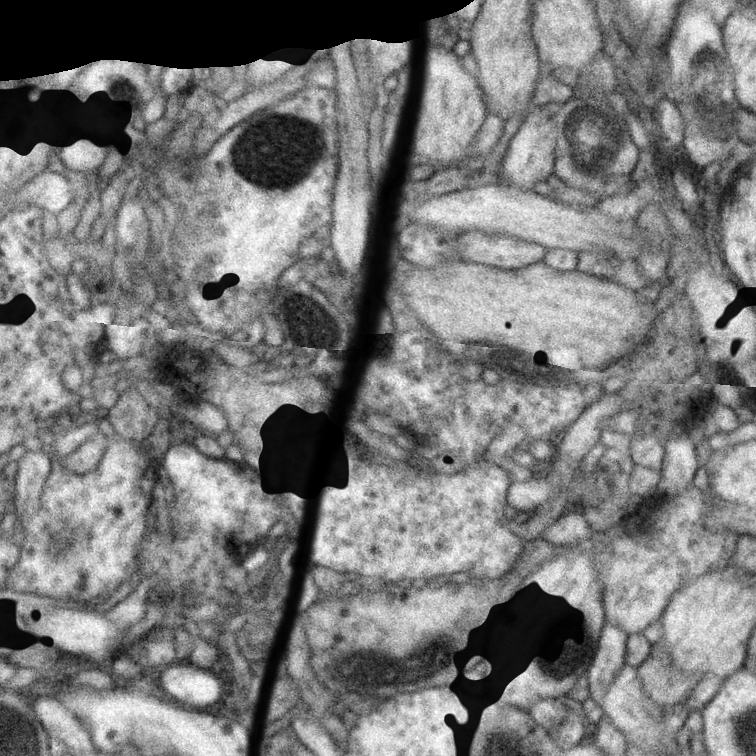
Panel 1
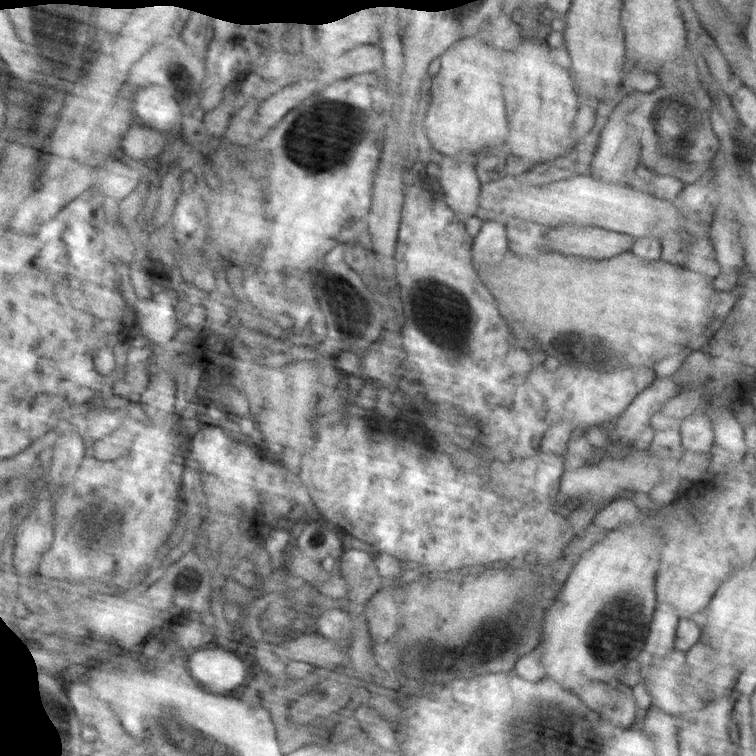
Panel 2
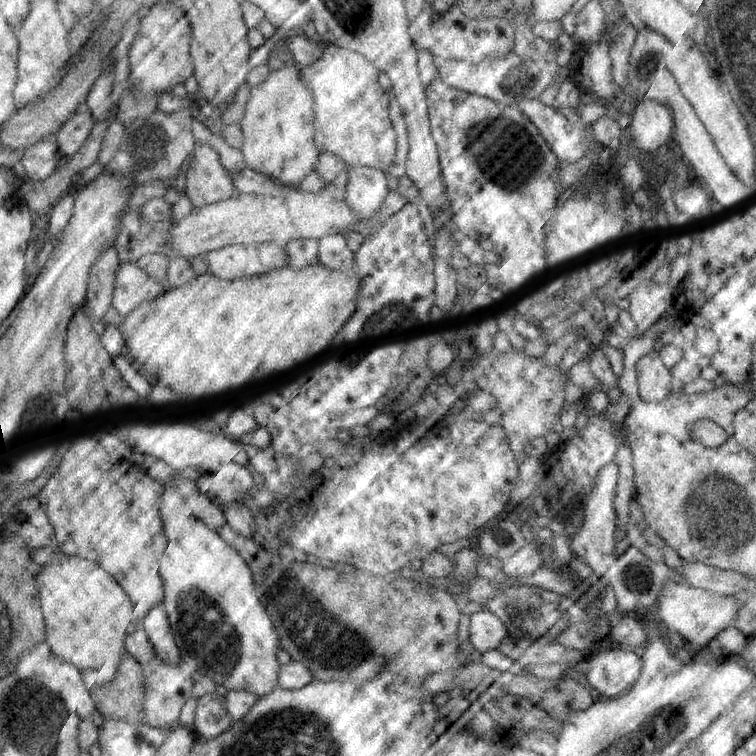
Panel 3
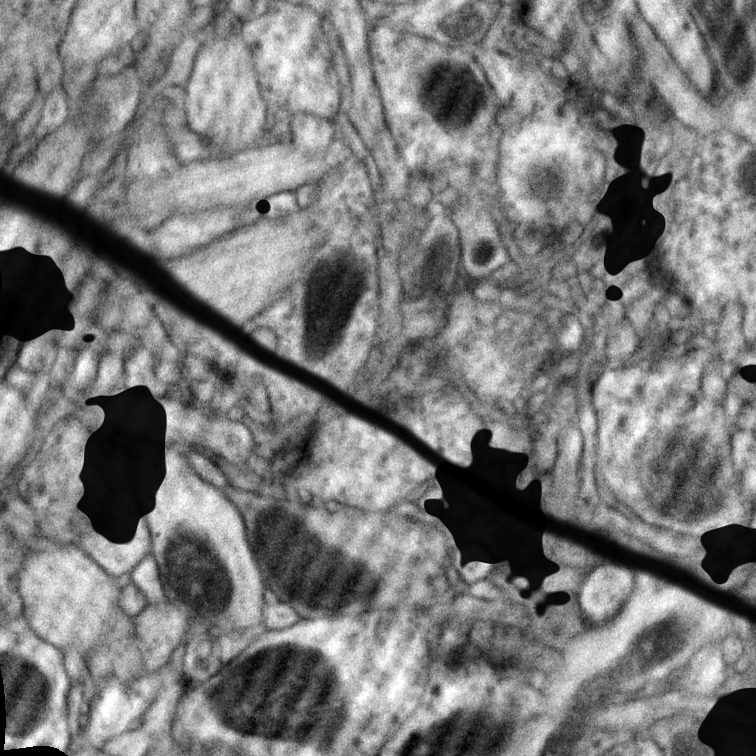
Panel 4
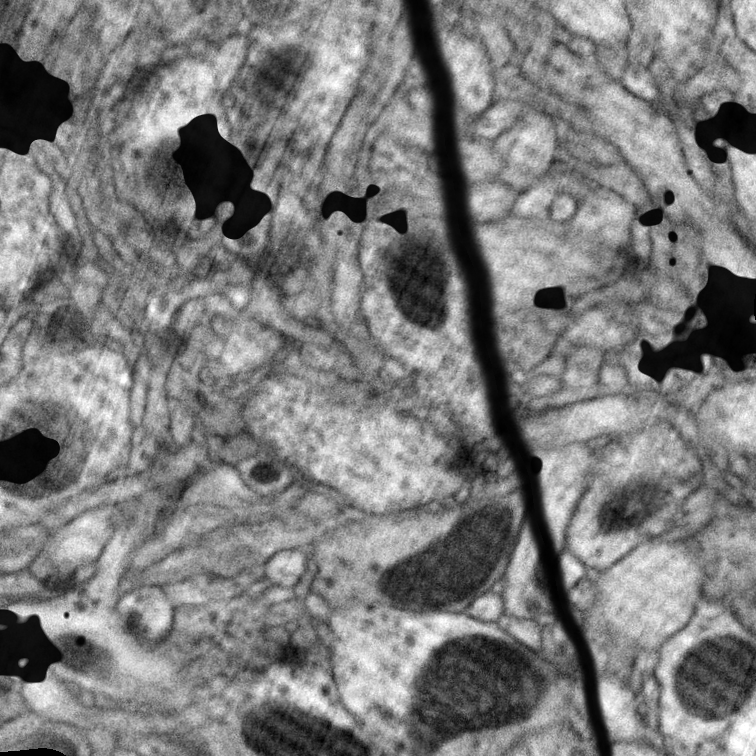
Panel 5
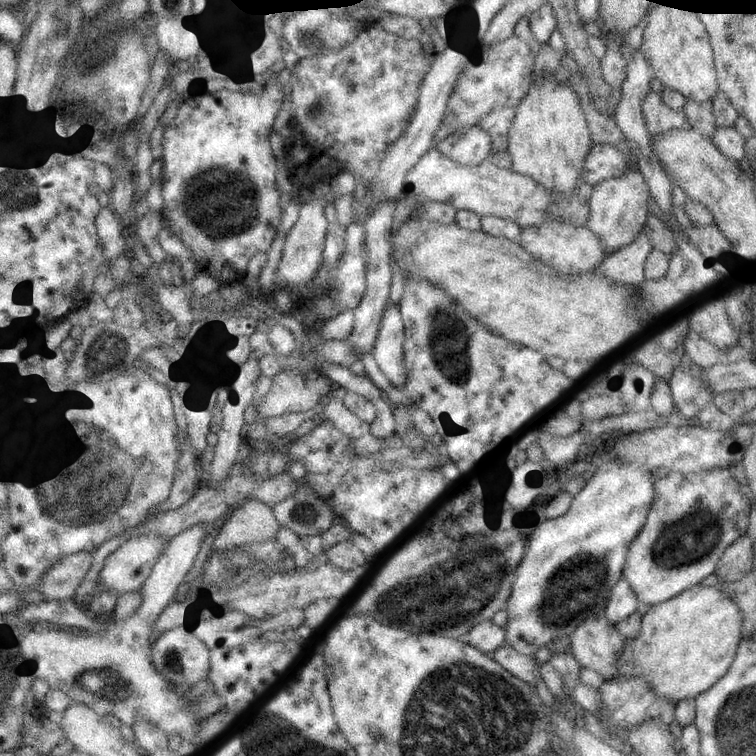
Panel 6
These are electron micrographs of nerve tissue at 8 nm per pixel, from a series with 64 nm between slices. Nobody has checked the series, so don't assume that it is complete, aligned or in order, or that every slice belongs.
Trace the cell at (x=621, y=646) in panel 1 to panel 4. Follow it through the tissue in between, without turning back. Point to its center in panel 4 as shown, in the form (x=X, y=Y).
(x=145, y=575)

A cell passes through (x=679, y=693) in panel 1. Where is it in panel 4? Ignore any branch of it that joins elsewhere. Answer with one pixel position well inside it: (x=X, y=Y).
(x=119, y=656)

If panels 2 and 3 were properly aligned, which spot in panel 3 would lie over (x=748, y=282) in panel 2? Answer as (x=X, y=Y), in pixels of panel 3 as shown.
(x=83, y=316)

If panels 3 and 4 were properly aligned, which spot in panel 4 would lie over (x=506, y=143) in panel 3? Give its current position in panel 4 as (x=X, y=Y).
(x=449, y=83)

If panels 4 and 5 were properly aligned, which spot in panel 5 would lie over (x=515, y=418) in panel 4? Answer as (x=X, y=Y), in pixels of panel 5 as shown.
(x=213, y=395)

